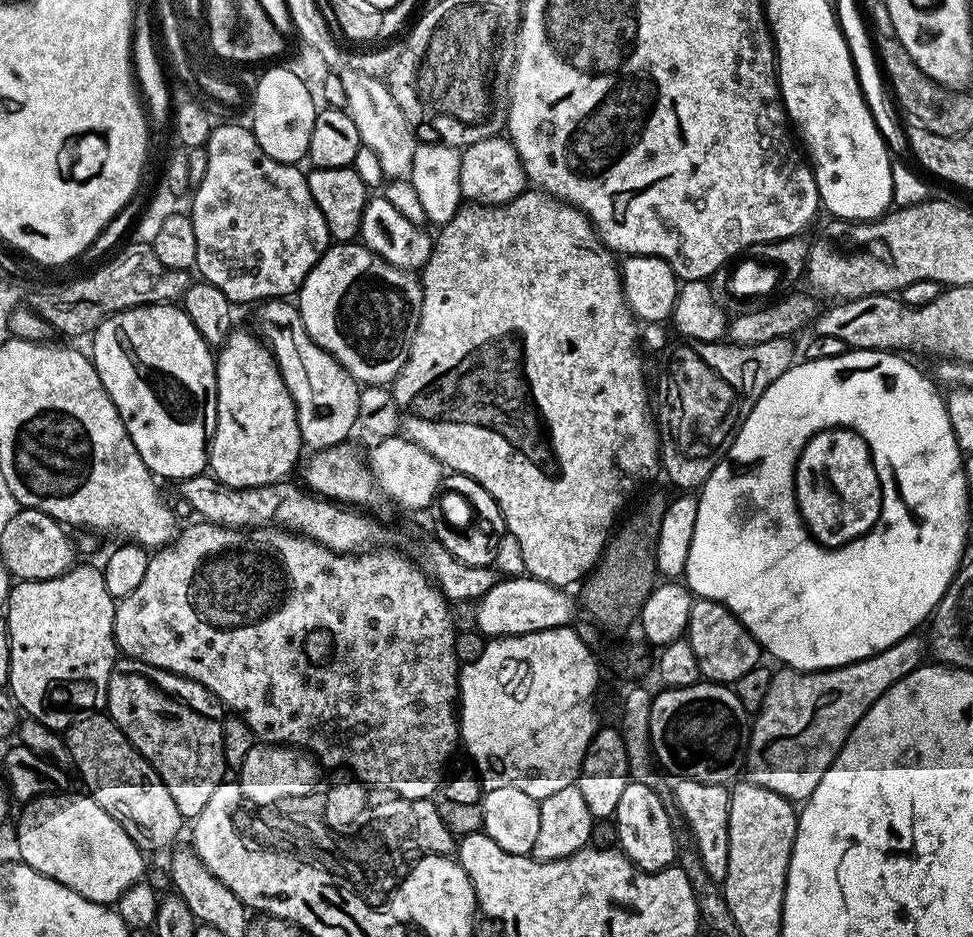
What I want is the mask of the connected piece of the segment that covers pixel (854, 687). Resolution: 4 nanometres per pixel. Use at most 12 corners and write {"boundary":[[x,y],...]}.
{"boundary":[[913,634],[840,668],[773,671],[751,783],[814,794],[854,726],[926,658]]}

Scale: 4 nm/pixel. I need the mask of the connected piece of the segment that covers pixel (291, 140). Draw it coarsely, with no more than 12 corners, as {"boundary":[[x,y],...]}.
{"boundary":[[268,66],[252,96],[258,146],[283,164],[308,154],[318,104]]}

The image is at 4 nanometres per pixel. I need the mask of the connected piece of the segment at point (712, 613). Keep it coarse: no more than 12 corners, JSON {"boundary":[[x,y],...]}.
{"boundary":[[693,599],[686,638],[705,681],[732,686],[761,663],[725,604]]}

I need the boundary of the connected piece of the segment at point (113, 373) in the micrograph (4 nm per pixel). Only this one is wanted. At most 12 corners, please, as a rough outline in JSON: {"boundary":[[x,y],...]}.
{"boundary":[[175,303],[115,312],[92,365],[142,462],[208,468],[216,358]]}

